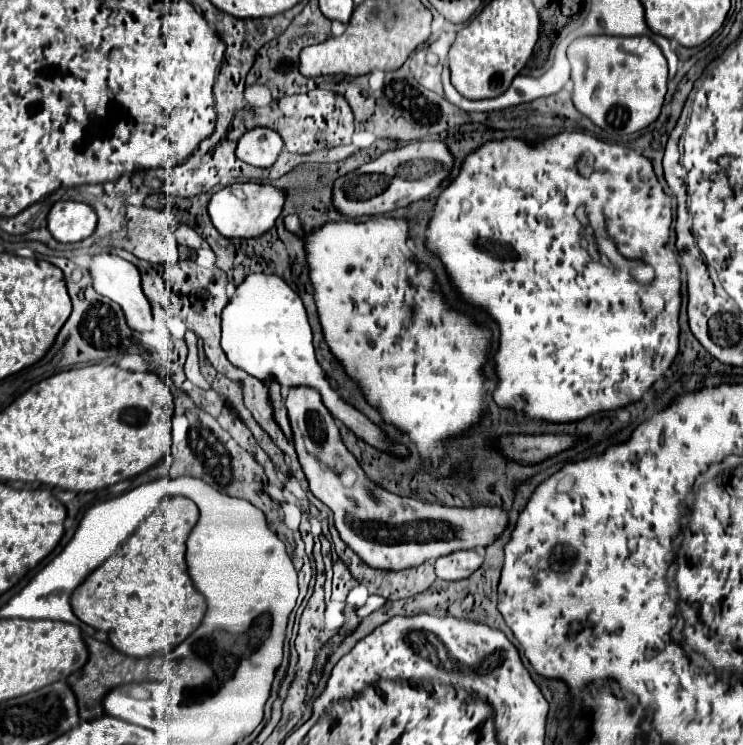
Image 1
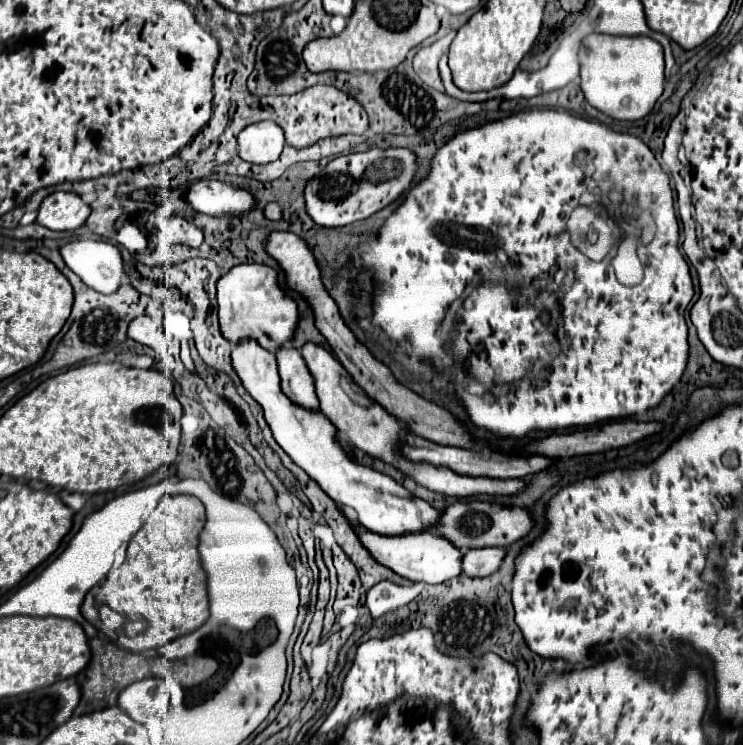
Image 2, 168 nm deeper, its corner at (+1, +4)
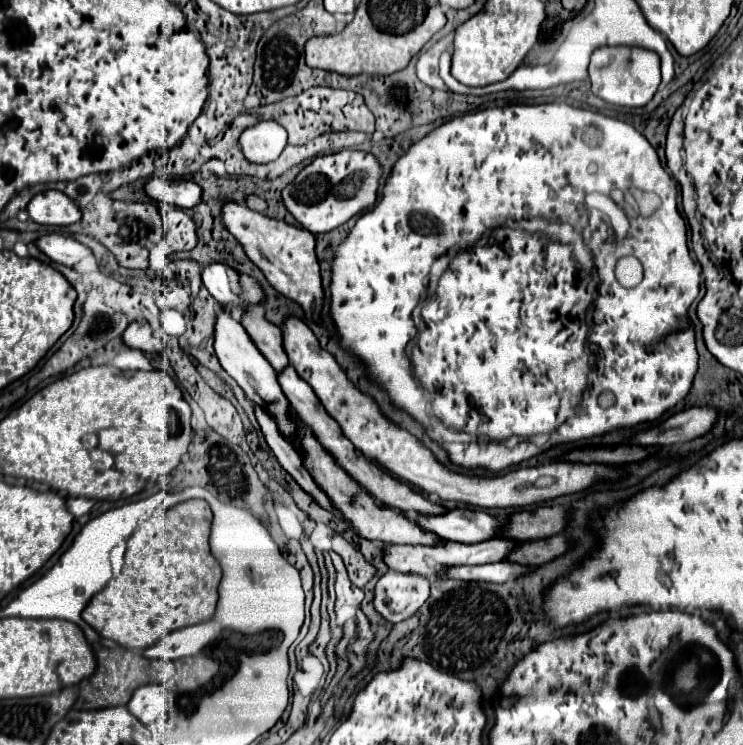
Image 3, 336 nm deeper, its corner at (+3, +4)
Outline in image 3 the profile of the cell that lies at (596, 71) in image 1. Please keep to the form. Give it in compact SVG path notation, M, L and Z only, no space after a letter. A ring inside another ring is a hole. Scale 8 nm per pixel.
M600 46L590 58L590 82L592 94L608 104L640 108L646 106L658 90L660 84L660 58L640 46Z

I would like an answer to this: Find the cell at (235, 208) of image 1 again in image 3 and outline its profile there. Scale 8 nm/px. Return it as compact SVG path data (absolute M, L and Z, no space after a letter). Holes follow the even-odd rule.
M152 178L146 184L146 194L178 208L194 208L202 200L202 188L186 178Z

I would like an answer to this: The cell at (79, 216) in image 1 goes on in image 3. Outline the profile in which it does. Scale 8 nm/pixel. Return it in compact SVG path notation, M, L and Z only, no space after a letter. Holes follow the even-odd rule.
M46 190L36 194L26 210L34 222L46 226L70 226L82 218L80 208L60 190Z

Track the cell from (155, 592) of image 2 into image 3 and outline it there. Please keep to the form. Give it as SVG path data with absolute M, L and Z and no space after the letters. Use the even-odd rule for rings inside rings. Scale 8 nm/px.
M204 500L156 506L156 512L130 536L122 572L92 596L82 618L100 636L130 650L146 650L174 630L210 620L222 576L208 546L210 522L212 512Z

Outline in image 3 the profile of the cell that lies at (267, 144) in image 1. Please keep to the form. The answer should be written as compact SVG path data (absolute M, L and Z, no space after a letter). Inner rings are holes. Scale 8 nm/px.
M272 120L258 122L242 132L240 146L246 160L254 164L272 162L282 154L286 146L286 130Z

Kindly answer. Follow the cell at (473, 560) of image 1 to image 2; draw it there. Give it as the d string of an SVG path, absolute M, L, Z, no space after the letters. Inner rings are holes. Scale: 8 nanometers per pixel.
M472 548L464 554L462 566L468 576L490 576L494 574L506 556L506 548Z

